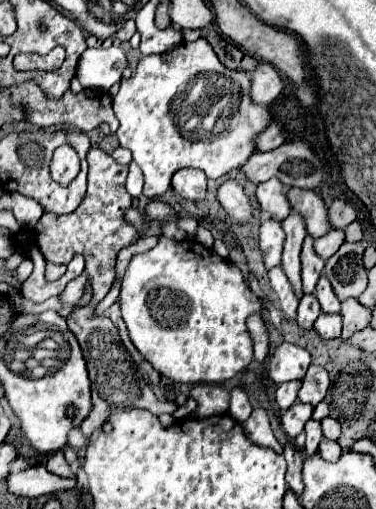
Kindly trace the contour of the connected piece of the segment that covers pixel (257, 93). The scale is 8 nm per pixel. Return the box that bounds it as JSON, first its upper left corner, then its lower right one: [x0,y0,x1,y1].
[251,63,283,105]

